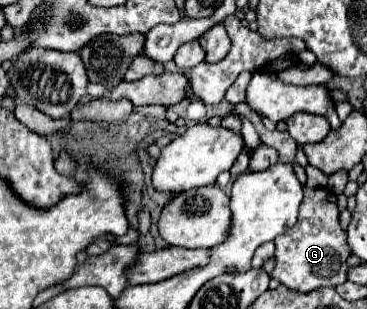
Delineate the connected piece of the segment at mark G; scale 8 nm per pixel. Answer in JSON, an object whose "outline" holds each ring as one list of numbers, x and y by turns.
{"outline":[[306,188,296,228,284,232,284,236,276,236,274,244,276,268,270,276,278,278,284,286,298,292,312,292,322,286,338,286,346,282,346,258,350,256,350,248,346,244,346,234,342,232,338,222,336,196,330,190]]}

